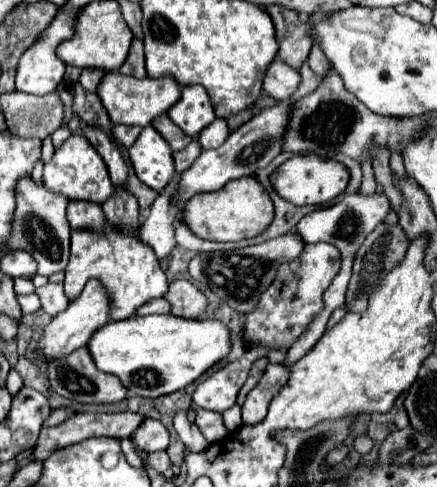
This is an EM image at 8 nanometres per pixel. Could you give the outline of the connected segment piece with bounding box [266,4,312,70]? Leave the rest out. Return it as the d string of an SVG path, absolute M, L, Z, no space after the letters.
M268 6L266 12L270 14L276 30L278 42L278 60L284 60L290 68L300 70L300 66L308 60L312 40L308 38L304 22L298 18L296 12L280 6Z

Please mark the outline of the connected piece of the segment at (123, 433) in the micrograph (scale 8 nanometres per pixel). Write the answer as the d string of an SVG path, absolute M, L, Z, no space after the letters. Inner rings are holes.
M116 412L116 414L76 414L54 428L42 428L40 438L34 446L34 460L46 460L56 448L64 448L82 442L92 436L128 438L144 422L142 414Z

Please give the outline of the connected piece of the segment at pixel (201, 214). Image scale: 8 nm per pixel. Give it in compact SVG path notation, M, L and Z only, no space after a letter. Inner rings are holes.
M256 178L232 180L232 184L226 184L224 188L220 188L220 192L196 194L186 202L182 212L182 220L188 224L188 228L196 232L198 238L212 242L238 242L258 236L272 222L272 216L272 200Z

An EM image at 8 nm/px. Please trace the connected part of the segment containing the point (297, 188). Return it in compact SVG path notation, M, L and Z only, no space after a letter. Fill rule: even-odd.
M314 154L294 156L270 174L270 182L272 182L274 190L290 204L296 204L296 206L326 204L332 198L336 198L340 192L344 192L344 188L348 184L348 170L336 160L326 160L326 158L320 158Z

